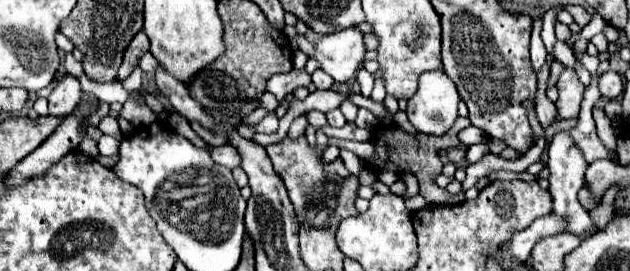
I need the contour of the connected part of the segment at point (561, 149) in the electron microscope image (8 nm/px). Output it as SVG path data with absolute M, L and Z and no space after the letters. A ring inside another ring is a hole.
M561 131L553 137L551 145L549 145L549 161L547 161L547 169L551 171L549 175L549 193L553 197L553 213L565 219L565 231L581 237L589 231L595 231L595 223L591 221L591 215L581 207L581 203L577 201L577 193L583 187L583 175L587 169L587 163L579 151L579 147L573 143L573 139L569 137L569 133Z

